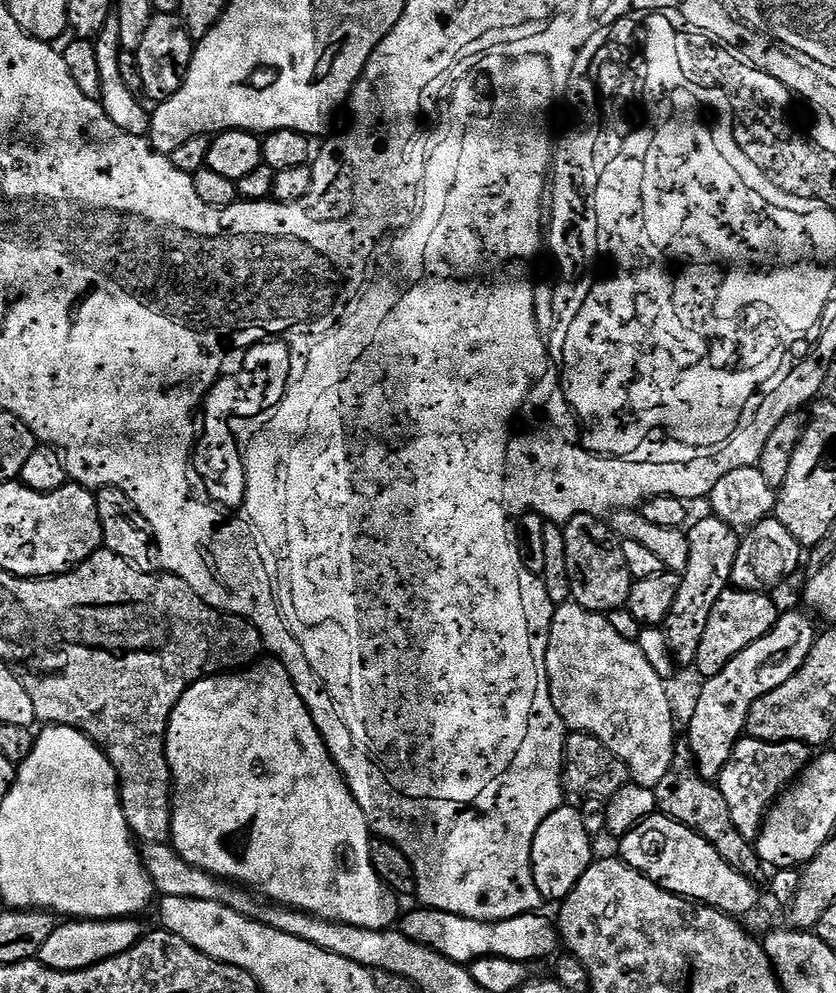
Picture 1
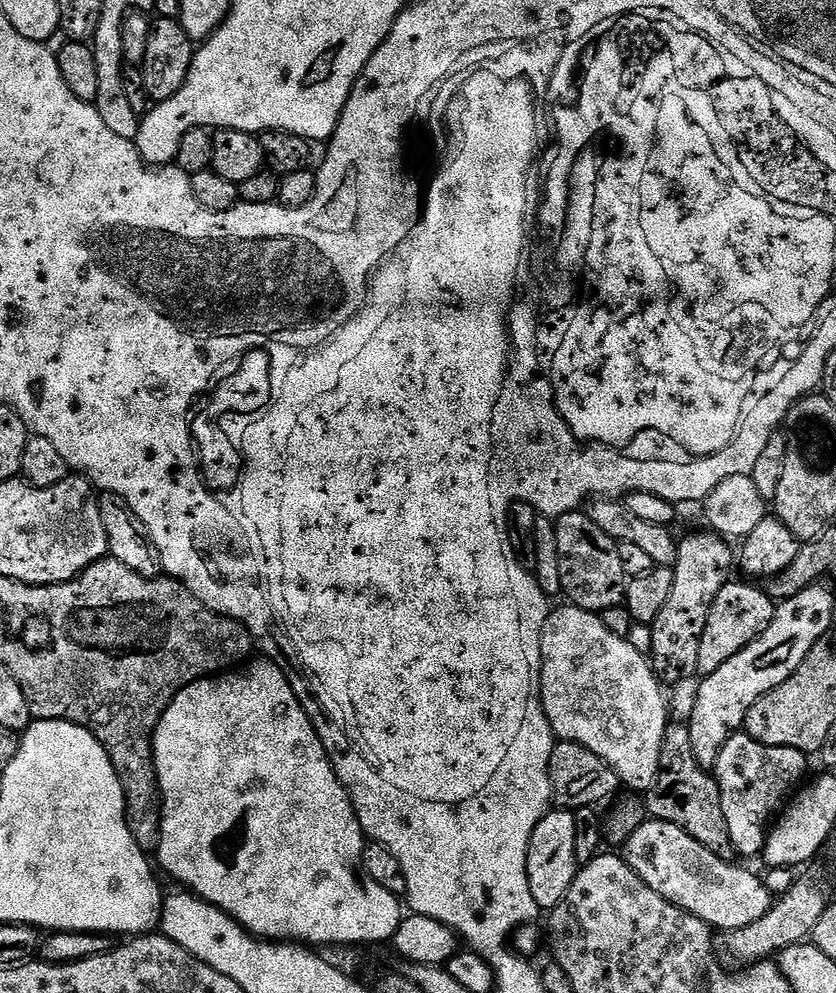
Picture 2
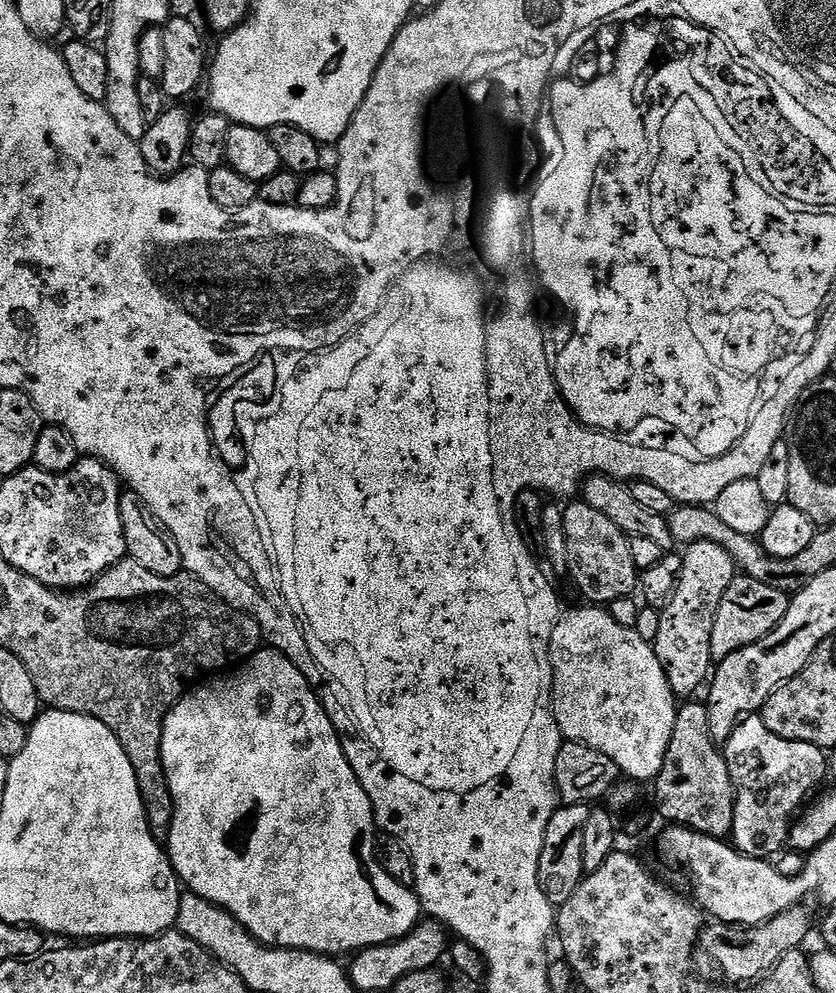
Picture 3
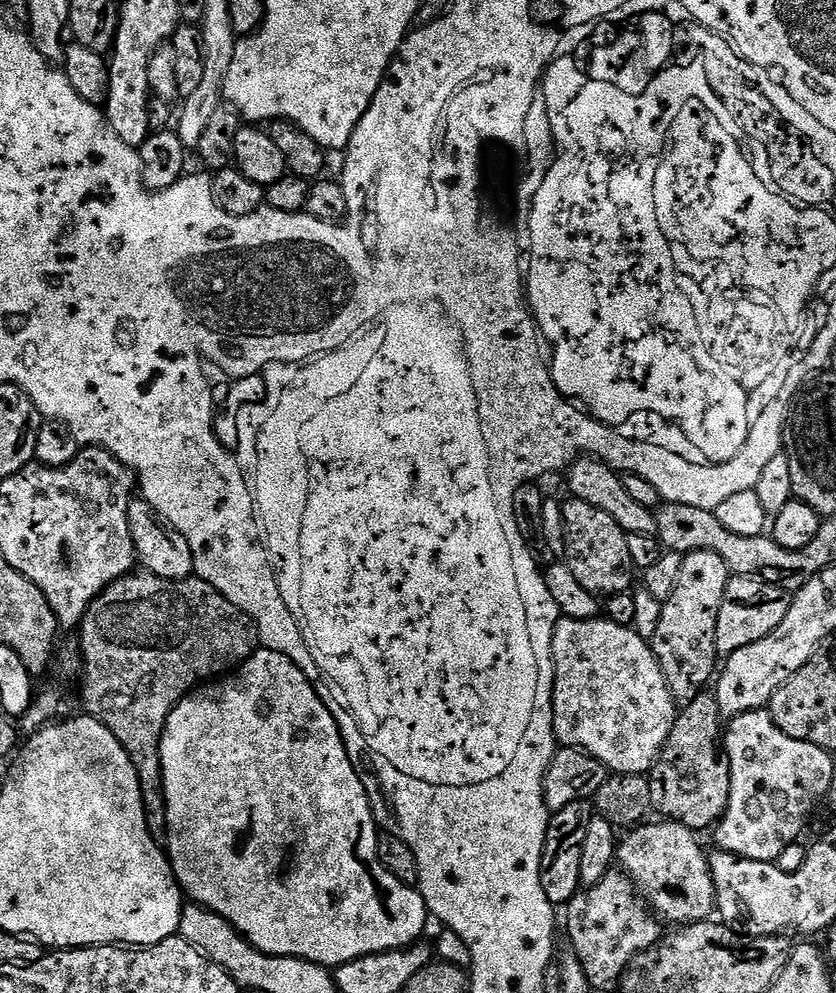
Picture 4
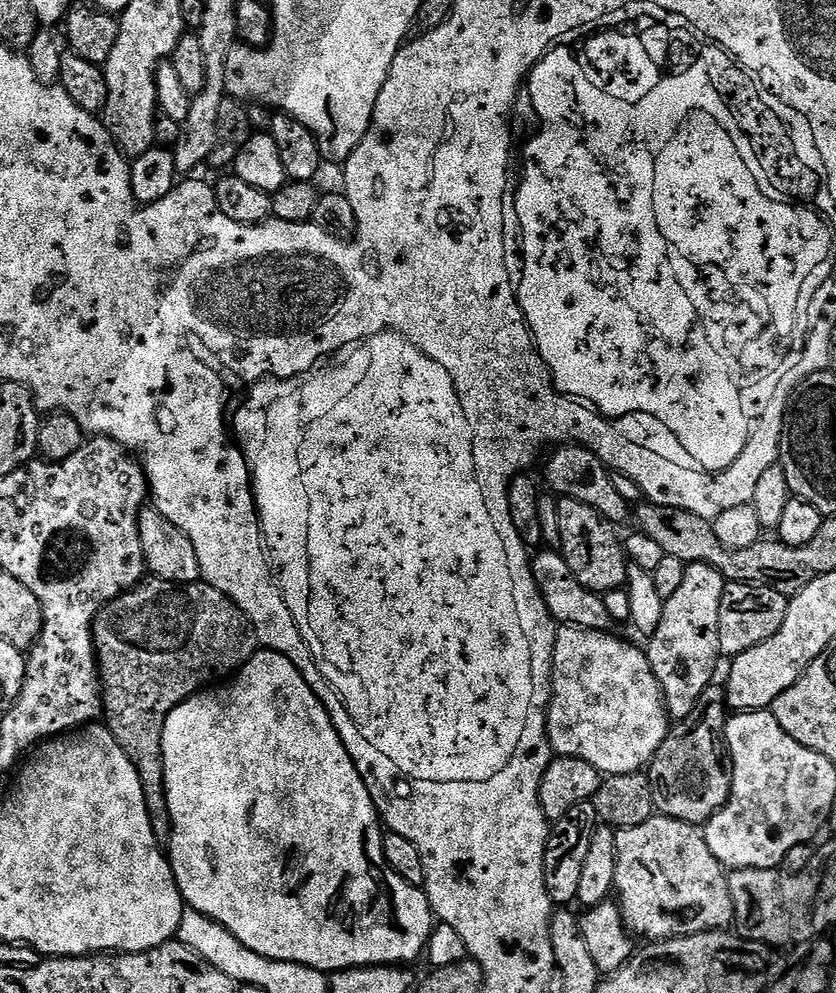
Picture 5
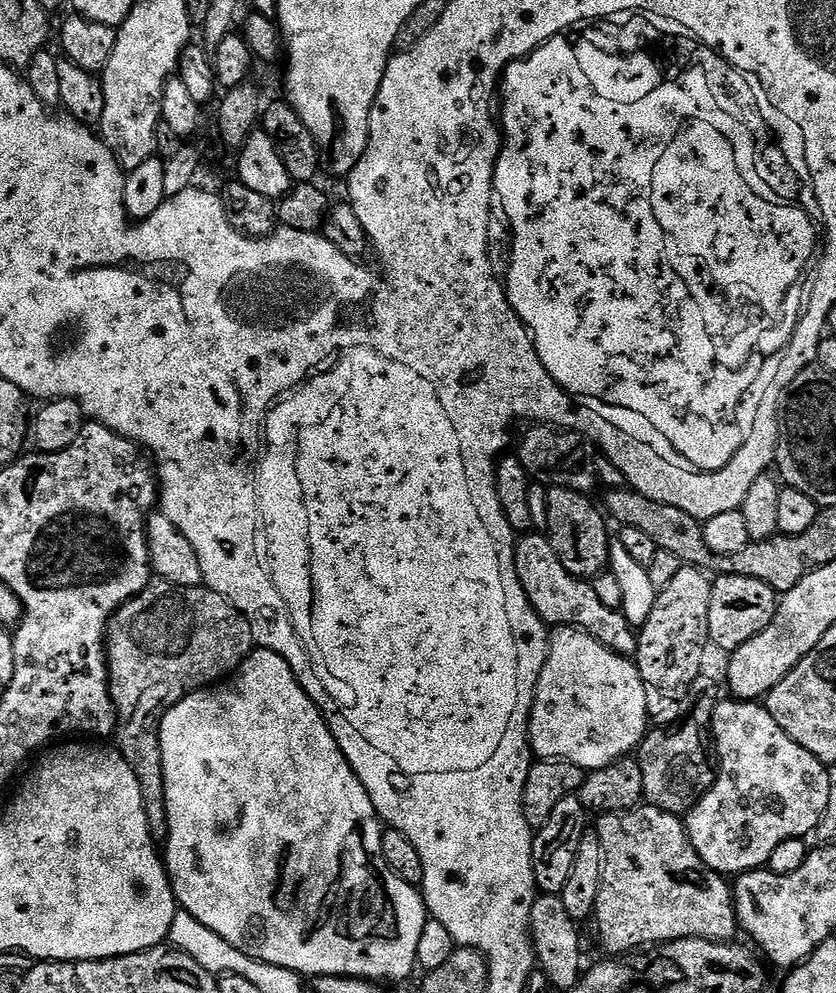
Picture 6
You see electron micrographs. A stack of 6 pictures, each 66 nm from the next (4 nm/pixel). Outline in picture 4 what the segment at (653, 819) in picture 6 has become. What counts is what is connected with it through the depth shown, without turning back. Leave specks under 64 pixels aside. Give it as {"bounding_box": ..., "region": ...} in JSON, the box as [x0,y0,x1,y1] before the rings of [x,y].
{"bounding_box":[619,823,716,926],"region":[[[648,823],[633,827],[625,835],[629,836],[619,841],[619,867],[657,917],[673,920],[676,926],[699,924],[709,919],[716,906],[716,887],[708,869],[708,856],[696,841],[697,833],[681,824]]]}

